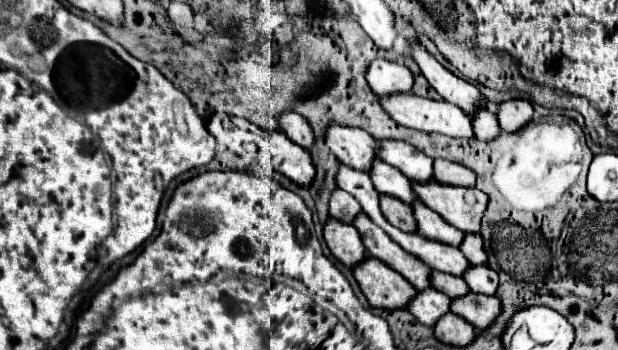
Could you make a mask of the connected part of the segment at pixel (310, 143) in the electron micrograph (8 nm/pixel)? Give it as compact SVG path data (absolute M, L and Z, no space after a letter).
M290 111L290 113L282 113L280 117L280 129L288 135L288 139L292 139L296 145L304 147L304 149L312 149L314 147L314 131L312 125L298 113Z

